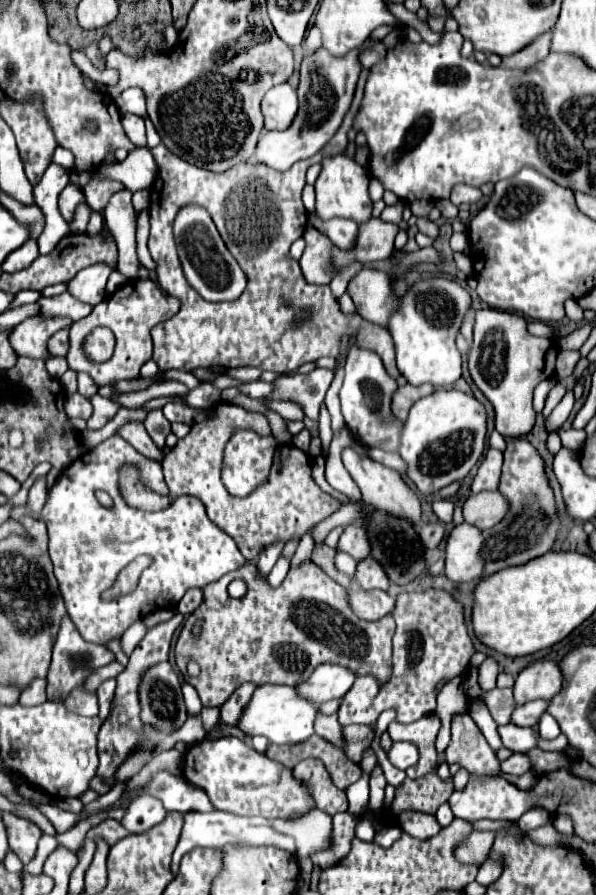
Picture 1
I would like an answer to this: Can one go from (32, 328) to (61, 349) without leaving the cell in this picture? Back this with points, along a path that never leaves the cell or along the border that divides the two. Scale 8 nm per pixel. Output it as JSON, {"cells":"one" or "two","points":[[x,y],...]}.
{"cells":"two","points":[[52,356],[47,349],[48,340],[52,337],[52,334],[55,334],[57,331],[70,327]]}

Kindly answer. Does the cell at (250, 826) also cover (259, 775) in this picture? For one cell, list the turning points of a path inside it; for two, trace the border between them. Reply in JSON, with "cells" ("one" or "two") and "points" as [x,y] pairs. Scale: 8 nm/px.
{"cells":"two","points":[[216,810],[238,816],[290,819],[303,816],[305,813],[316,808]]}

